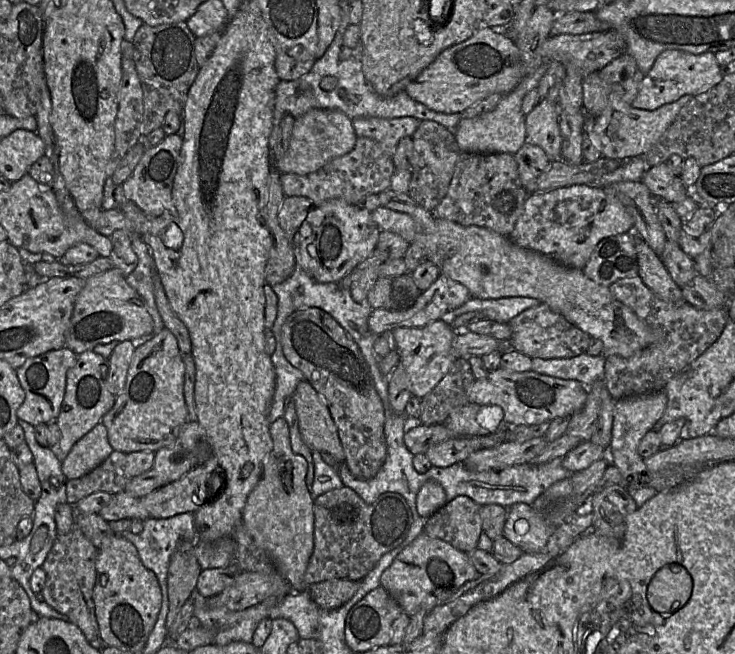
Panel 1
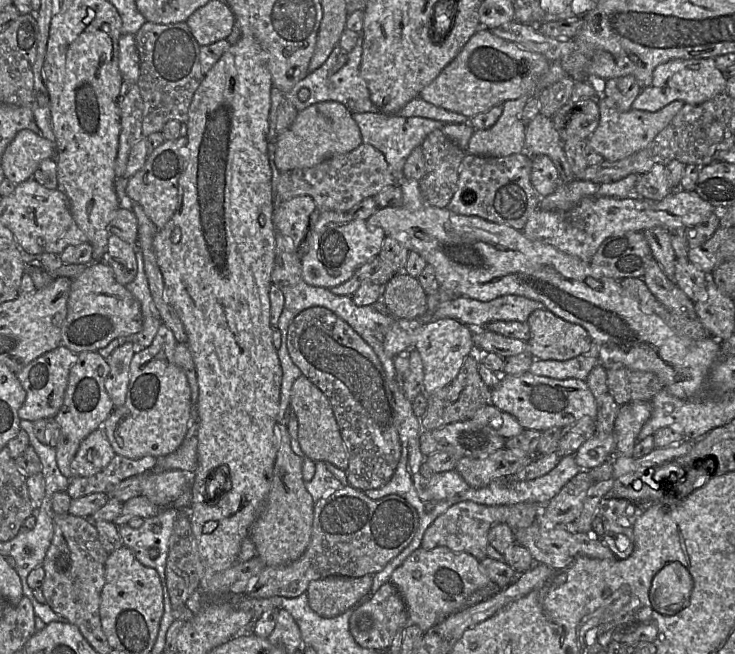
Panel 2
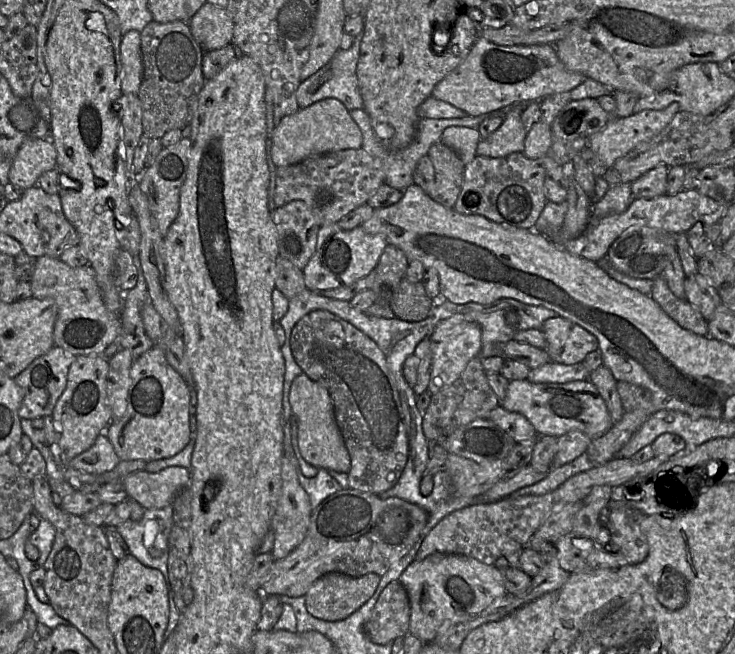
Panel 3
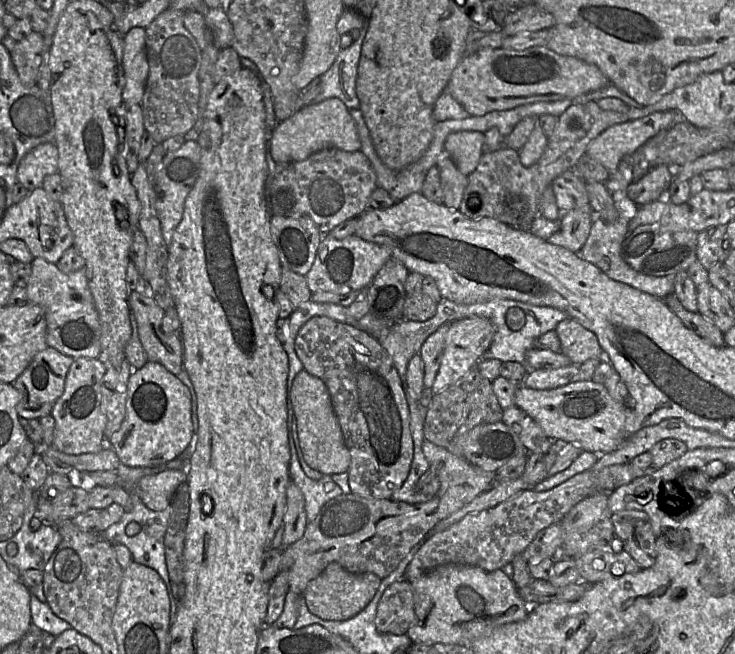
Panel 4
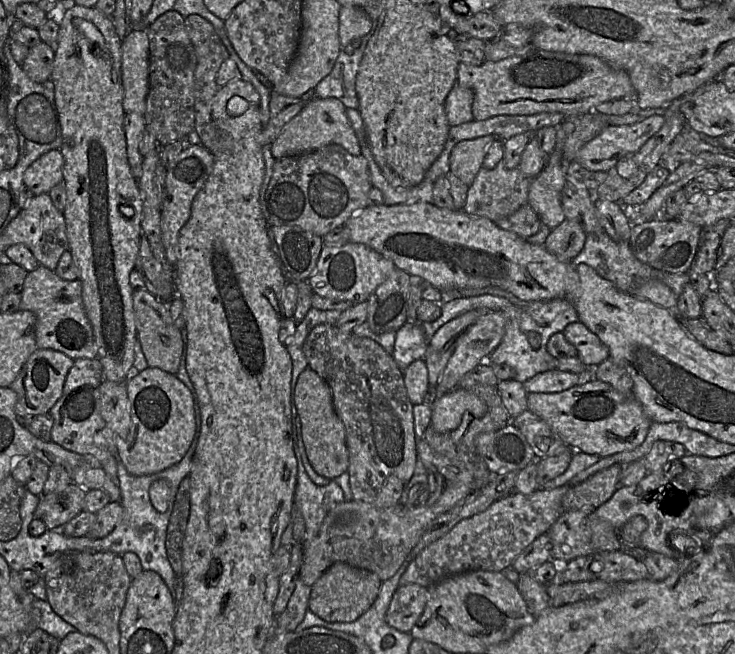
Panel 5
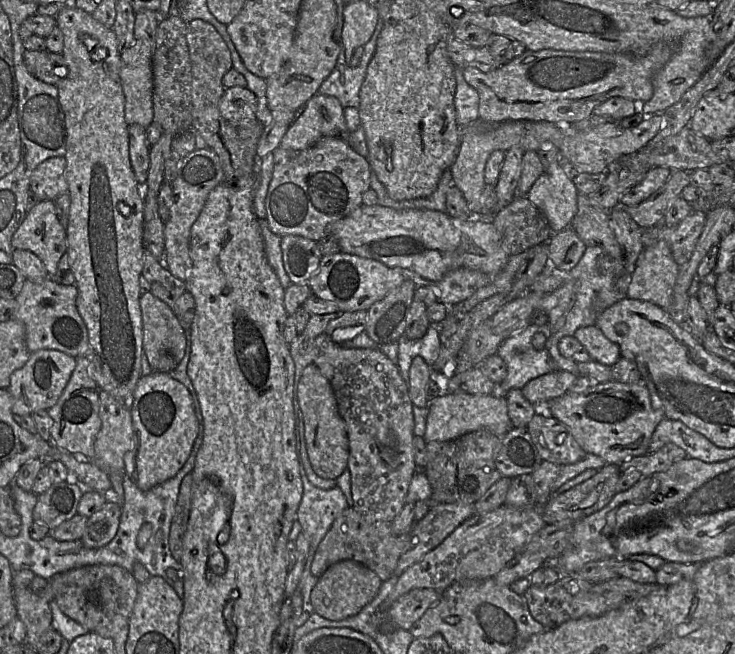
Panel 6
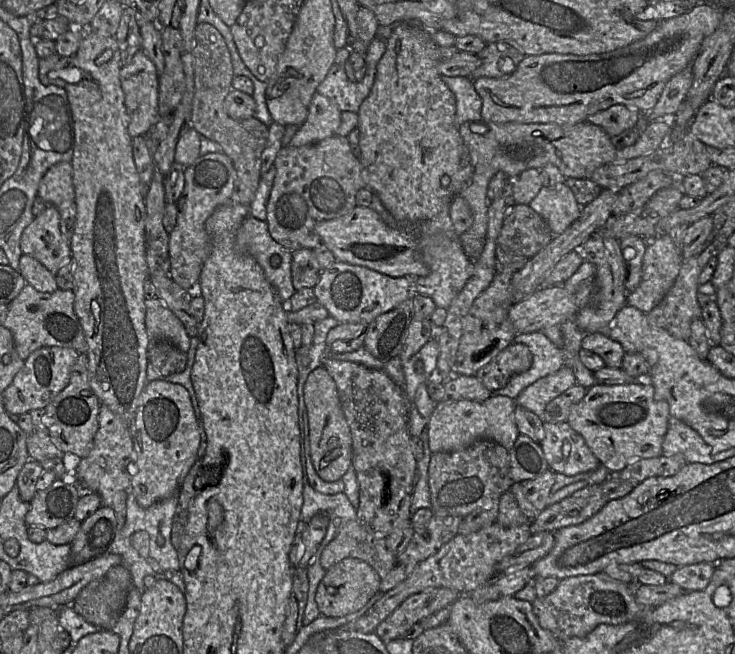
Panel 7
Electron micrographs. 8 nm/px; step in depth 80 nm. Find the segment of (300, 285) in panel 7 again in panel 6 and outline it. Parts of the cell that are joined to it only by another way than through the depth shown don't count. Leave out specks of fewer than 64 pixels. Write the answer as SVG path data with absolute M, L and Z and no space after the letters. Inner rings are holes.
M297 235L280 239L283 265L293 284L305 285L319 269L321 255L316 241Z

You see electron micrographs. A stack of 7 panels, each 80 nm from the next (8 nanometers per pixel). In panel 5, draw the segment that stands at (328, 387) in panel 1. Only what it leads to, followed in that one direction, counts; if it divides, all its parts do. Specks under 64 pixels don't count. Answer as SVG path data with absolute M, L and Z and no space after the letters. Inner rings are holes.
M319 324L310 331L303 344L303 352L308 367L330 387L334 409L344 424L347 471L353 500L366 502L379 509L398 504L417 460L413 404L407 395L403 371L393 356L374 340L357 336L353 332L343 332L330 324Z

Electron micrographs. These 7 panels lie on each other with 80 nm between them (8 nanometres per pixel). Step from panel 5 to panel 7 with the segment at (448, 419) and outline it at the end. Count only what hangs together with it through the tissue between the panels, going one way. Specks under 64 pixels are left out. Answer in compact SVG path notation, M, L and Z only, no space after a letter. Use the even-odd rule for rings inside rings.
M492 395L484 401L441 400L437 402L427 423L431 452L460 451L481 439L496 442L509 451L520 435L514 416L516 405L516 400L499 395Z

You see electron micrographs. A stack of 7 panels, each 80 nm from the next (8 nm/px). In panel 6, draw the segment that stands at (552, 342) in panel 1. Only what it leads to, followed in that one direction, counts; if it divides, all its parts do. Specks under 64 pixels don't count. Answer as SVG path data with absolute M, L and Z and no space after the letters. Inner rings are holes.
M596 326L581 327L575 331L573 337L586 349L592 361L611 367L621 358L619 346L606 338Z

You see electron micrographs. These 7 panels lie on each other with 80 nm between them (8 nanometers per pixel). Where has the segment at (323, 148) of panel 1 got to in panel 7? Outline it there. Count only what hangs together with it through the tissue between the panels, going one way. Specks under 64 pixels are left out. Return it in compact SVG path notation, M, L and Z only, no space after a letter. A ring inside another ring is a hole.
M318 92L315 93L305 122L299 126L288 146L305 146L337 134L341 113L333 101Z

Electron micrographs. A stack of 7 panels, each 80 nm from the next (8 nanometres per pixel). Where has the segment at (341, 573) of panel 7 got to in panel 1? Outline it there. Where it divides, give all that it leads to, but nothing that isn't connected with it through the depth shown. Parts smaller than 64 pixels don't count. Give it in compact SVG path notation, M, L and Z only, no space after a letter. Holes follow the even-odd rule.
M330 579L309 585L311 599L324 610L334 610L348 602L357 592L360 581Z

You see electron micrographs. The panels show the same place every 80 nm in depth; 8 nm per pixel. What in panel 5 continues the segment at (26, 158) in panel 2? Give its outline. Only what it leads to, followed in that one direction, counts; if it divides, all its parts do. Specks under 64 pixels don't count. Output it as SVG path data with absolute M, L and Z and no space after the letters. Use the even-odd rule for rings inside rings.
M50 150L36 159L24 172L23 183L34 194L47 194L63 182L64 158L59 150Z

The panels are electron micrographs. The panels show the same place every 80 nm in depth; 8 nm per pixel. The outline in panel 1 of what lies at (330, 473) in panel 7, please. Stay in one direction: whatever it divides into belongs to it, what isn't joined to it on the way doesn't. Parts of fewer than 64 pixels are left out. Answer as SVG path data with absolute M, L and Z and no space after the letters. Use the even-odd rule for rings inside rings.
M308 380L298 383L292 400L295 404L301 436L309 448L327 452L337 462L345 463L345 453L329 408Z

